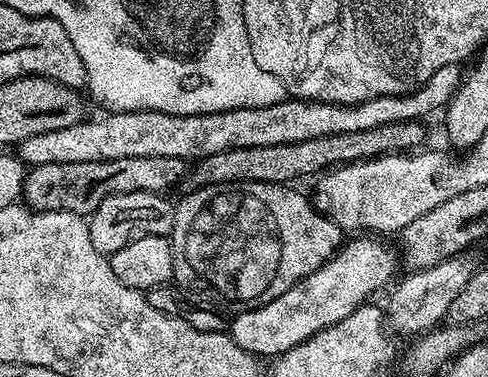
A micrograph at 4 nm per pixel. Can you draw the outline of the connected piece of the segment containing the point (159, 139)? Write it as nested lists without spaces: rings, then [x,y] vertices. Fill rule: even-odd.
[[[451,63],[440,67],[440,71],[432,75],[432,79],[428,79],[411,93],[380,95],[376,99],[368,99],[355,105],[287,99],[280,103],[272,103],[272,107],[240,107],[232,111],[200,115],[168,115],[164,111],[110,111],[105,114],[107,117],[98,117],[95,121],[83,119],[80,123],[72,123],[72,127],[60,127],[60,131],[32,135],[32,139],[24,139],[17,145],[16,156],[28,167],[44,163],[96,163],[112,159],[136,159],[148,155],[178,157],[187,163],[197,163],[203,157],[216,155],[216,151],[232,151],[236,147],[272,147],[280,143],[304,143],[304,139],[320,139],[320,135],[348,135],[348,131],[369,131],[371,127],[384,127],[384,123],[422,121],[433,109],[445,110],[452,95],[462,86],[463,72],[461,64]]]

